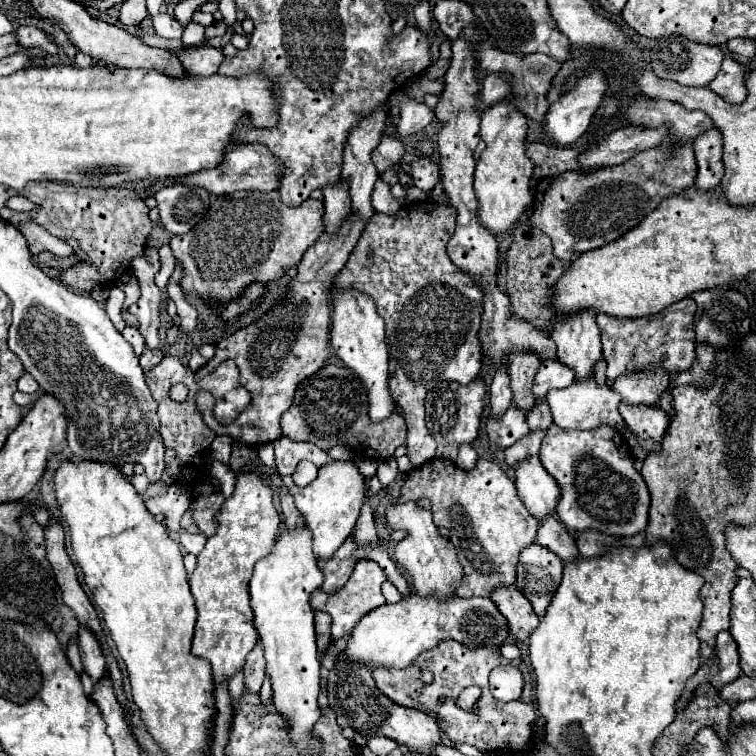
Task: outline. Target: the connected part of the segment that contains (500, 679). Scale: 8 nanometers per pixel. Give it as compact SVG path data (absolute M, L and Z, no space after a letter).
M499 665L491 671L491 693L501 701L515 701L523 691L523 675L513 665Z

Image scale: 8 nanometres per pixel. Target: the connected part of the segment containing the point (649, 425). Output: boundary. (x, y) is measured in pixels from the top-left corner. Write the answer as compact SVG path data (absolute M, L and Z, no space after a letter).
M619 405L619 413L625 419L627 427L631 431L635 431L637 435L641 435L641 439L651 437L653 441L661 443L661 437L667 431L669 425L669 415L653 405L653 409L649 409L649 405Z

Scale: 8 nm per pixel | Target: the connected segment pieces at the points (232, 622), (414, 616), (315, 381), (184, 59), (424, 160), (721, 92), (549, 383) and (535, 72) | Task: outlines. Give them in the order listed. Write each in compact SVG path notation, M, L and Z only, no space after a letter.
M239 473L235 491L223 501L215 521L217 533L207 539L205 549L197 555L197 567L189 575L189 583L199 613L193 655L211 663L217 685L245 665L247 653L259 639L257 629L253 629L253 611L249 607L249 579L253 575L253 565L269 555L279 535L279 513L273 505L269 485L255 473Z
M415 589L395 605L383 605L367 613L351 631L351 639L341 657L367 667L403 669L413 659L445 639L459 641L475 649L477 645L501 647L509 637L509 623L489 597L421 597Z
M323 365L313 377L307 377L295 391L293 405L281 415L283 435L293 441L313 441L323 451L335 445L347 445L355 451L365 451L375 455L375 459L393 457L399 445L405 445L407 425L397 409L385 419L373 425L367 415L369 401L365 397L365 387L361 379L347 367L339 365Z
M203 41L195 47L187 47L181 51L173 51L181 59L181 65L185 67L187 73L197 73L197 75L213 75L217 73L223 53L221 49L213 47L209 41Z
M417 157L411 163L411 175L421 191L431 191L439 183L439 165L429 157Z
M725 57L719 75L709 85L711 91L715 91L721 99L725 99L731 105L739 105L747 97L745 87L745 67L737 63L733 57Z
M549 359L541 363L541 369L535 375L533 393L537 399L545 399L547 391L569 387L573 381L575 381L573 369L565 369L565 365L561 365L557 359Z
M487 41L477 49L477 55L479 55L479 69L485 71L485 73L497 73L497 71L503 71L503 73L509 73L511 75L511 85L513 85L513 91L511 95L517 97L517 107L529 117L533 119L535 123L541 123L545 121L545 113L549 109L549 101L547 101L547 91L551 89L551 81L553 77L557 75L561 63L551 59L549 55L541 55L541 53L533 53L533 55L513 55L513 53L505 53L505 51L499 51L499 49L493 49Z

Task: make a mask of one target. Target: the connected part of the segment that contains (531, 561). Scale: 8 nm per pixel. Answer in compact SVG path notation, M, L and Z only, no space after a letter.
M533 543L521 551L517 561L517 581L519 591L531 601L539 617L555 595L563 577L563 561L549 549Z

